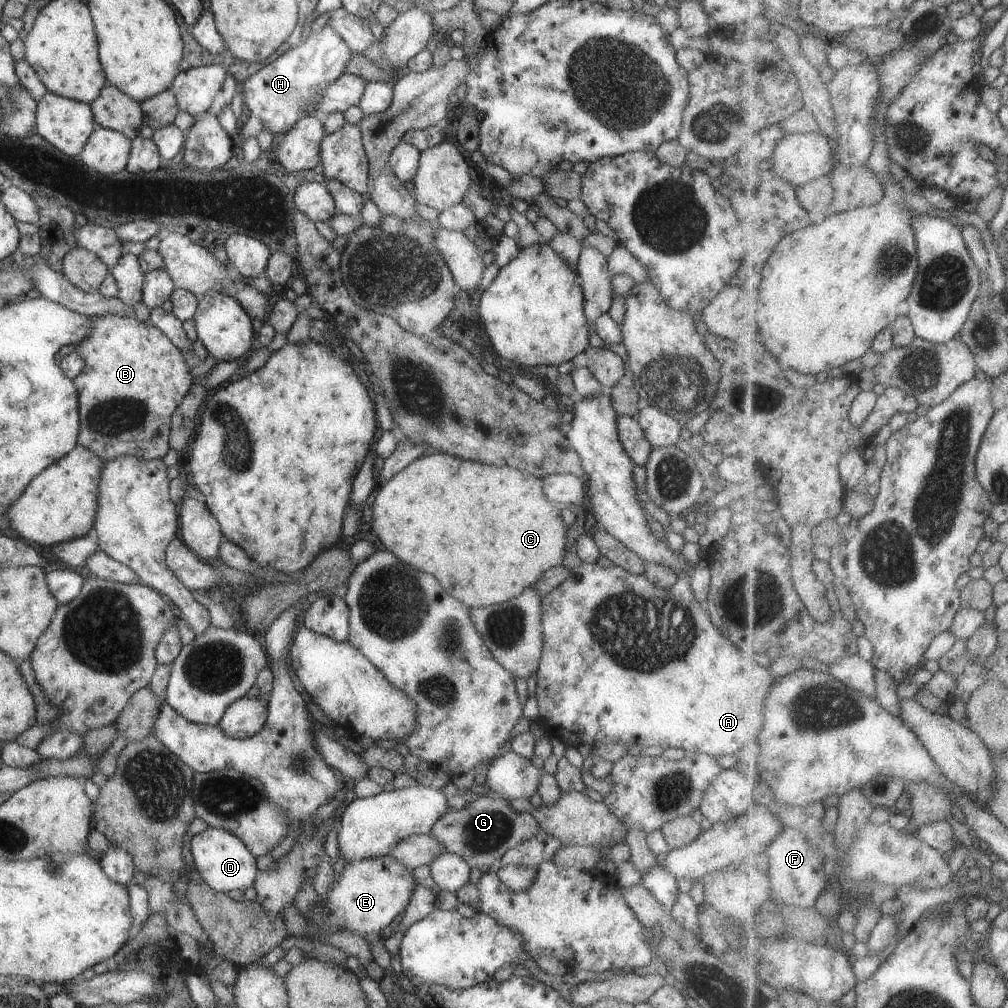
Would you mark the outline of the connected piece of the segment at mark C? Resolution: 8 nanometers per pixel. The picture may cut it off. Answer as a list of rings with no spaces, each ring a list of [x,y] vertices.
[[[435,453],[435,454],[428,454],[414,460],[409,466],[406,466],[404,470],[402,470],[399,474],[396,474],[393,478],[390,478],[388,482],[384,486],[379,486],[380,490],[376,493],[376,500],[374,503],[373,508],[373,520],[372,520],[372,529],[377,534],[380,542],[384,544],[386,550],[388,552],[392,552],[398,560],[402,561],[404,564],[410,565],[412,568],[416,568],[416,570],[420,572],[430,572],[430,574],[434,574],[434,578],[436,580],[440,580],[440,584],[442,584],[441,588],[446,588],[448,592],[450,592],[450,596],[454,596],[456,600],[459,602],[464,602],[466,606],[478,606],[478,607],[486,607],[488,605],[500,604],[504,603],[512,598],[517,598],[526,590],[526,588],[534,587],[534,584],[540,580],[540,578],[550,569],[553,567],[561,566],[564,560],[566,552],[566,546],[568,546],[568,540],[566,538],[566,534],[569,528],[562,522],[561,518],[561,510],[562,507],[554,504],[554,502],[550,502],[550,500],[546,500],[546,496],[544,496],[544,492],[542,491],[542,479],[538,479],[537,477],[525,474],[520,472],[520,470],[502,466],[502,467],[494,467],[494,466],[486,466],[484,464],[480,464],[478,462],[470,462],[470,460],[460,460],[457,457],[451,457],[450,455],[446,455],[445,453]]]

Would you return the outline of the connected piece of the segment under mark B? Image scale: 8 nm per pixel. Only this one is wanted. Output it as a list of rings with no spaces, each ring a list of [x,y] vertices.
[[[90,316],[92,320],[92,328],[90,334],[86,334],[86,338],[76,345],[76,352],[82,356],[85,362],[84,369],[73,379],[74,387],[78,394],[78,408],[79,408],[79,428],[80,431],[77,435],[77,445],[94,452],[103,462],[106,460],[114,460],[121,455],[133,455],[134,457],[143,460],[163,459],[170,450],[169,446],[169,433],[171,432],[171,417],[176,412],[178,404],[182,403],[184,396],[190,391],[194,378],[190,374],[190,368],[185,362],[184,356],[172,342],[170,338],[165,336],[155,328],[145,322],[140,322],[135,316],[122,317],[122,316]]]

